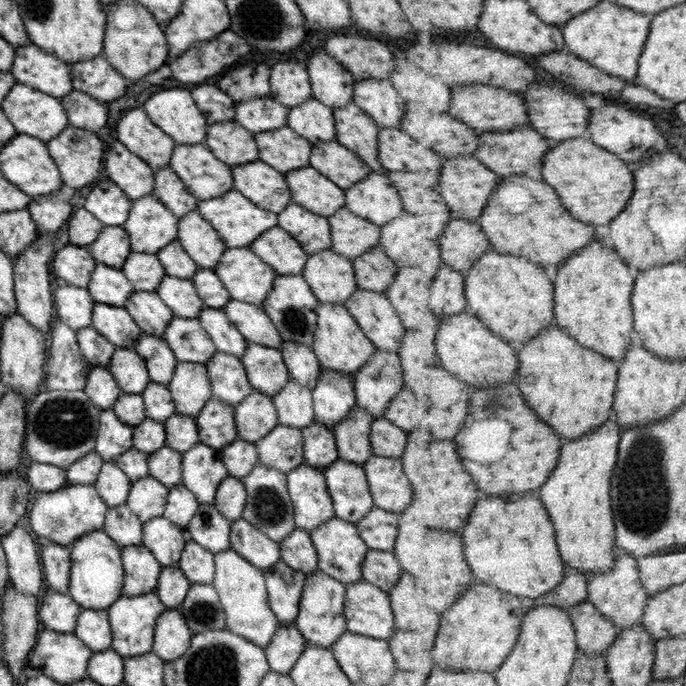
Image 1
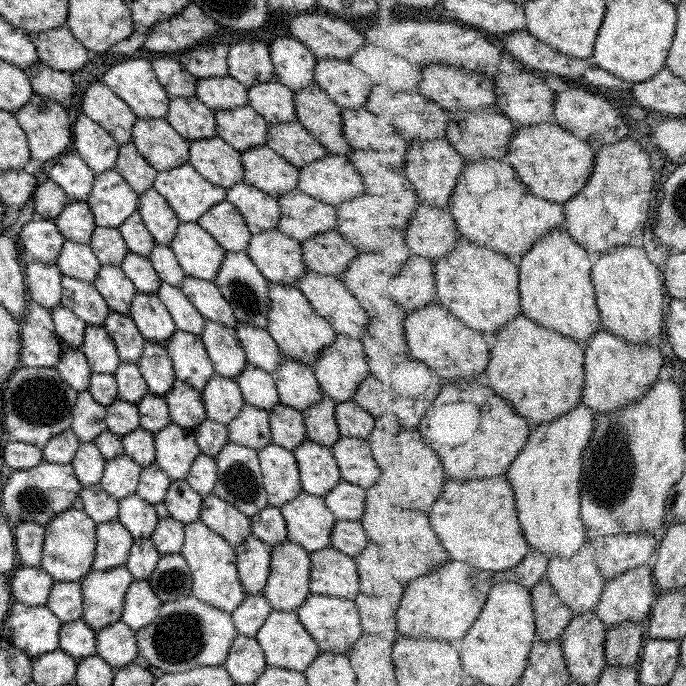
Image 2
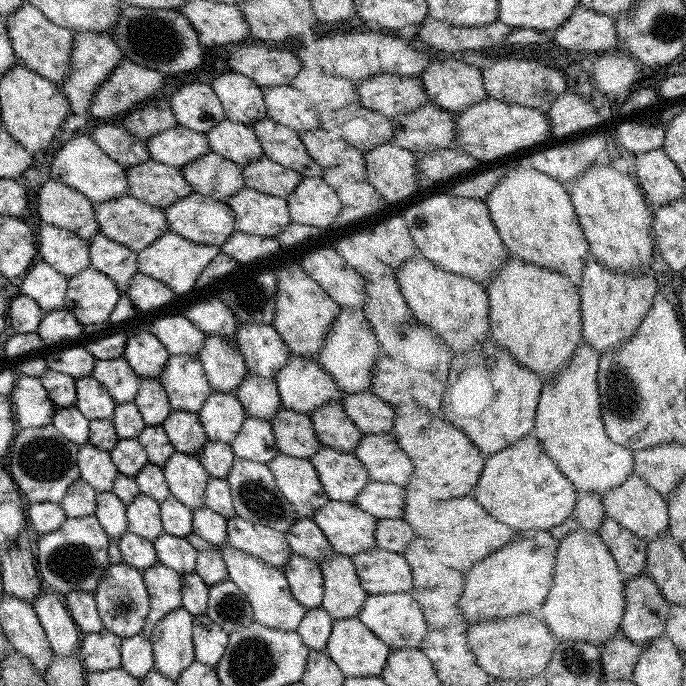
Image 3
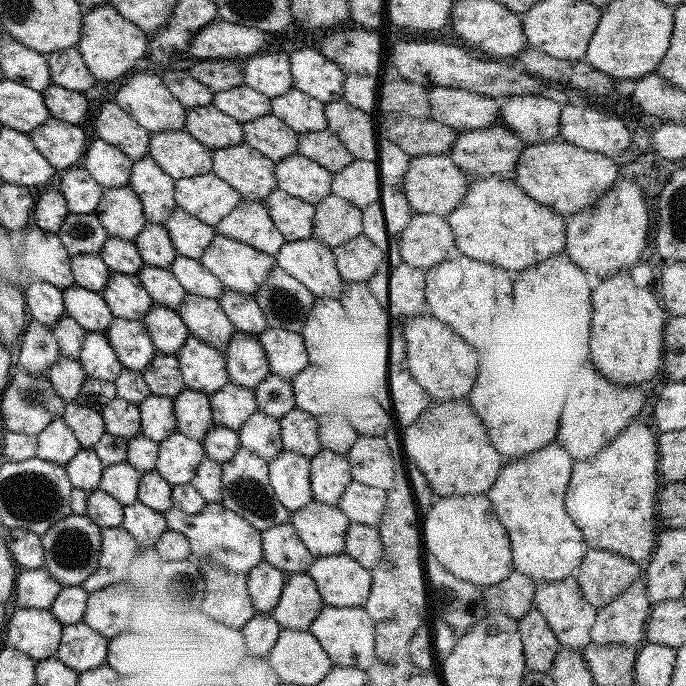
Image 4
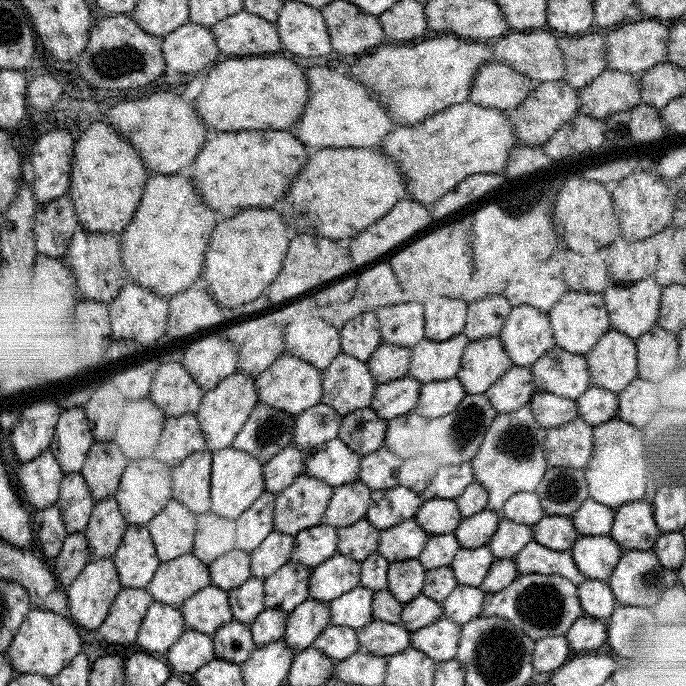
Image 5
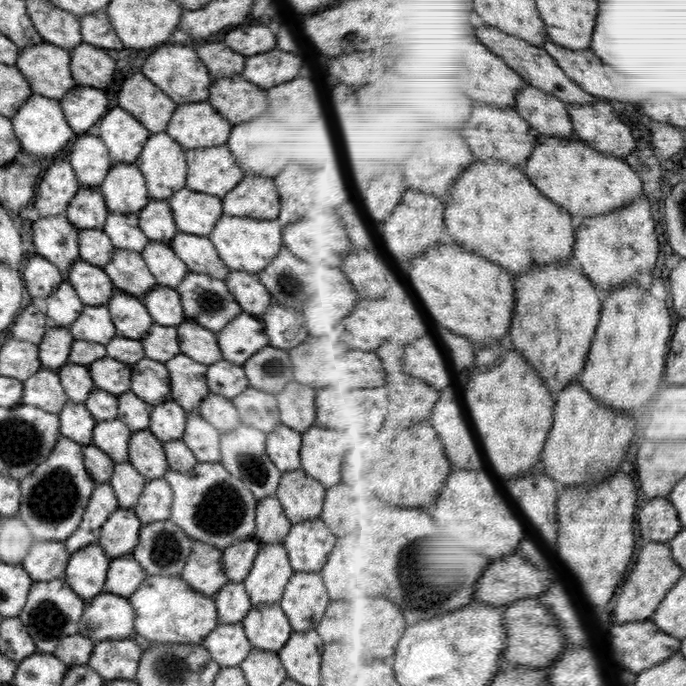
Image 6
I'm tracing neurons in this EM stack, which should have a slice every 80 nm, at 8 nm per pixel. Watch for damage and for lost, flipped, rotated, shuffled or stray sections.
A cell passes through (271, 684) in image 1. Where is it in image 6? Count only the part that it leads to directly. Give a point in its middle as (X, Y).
(227, 643)

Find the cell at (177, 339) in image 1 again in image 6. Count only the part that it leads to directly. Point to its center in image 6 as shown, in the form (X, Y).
(162, 303)

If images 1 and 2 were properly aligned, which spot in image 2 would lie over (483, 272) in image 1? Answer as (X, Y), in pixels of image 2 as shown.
(451, 255)

